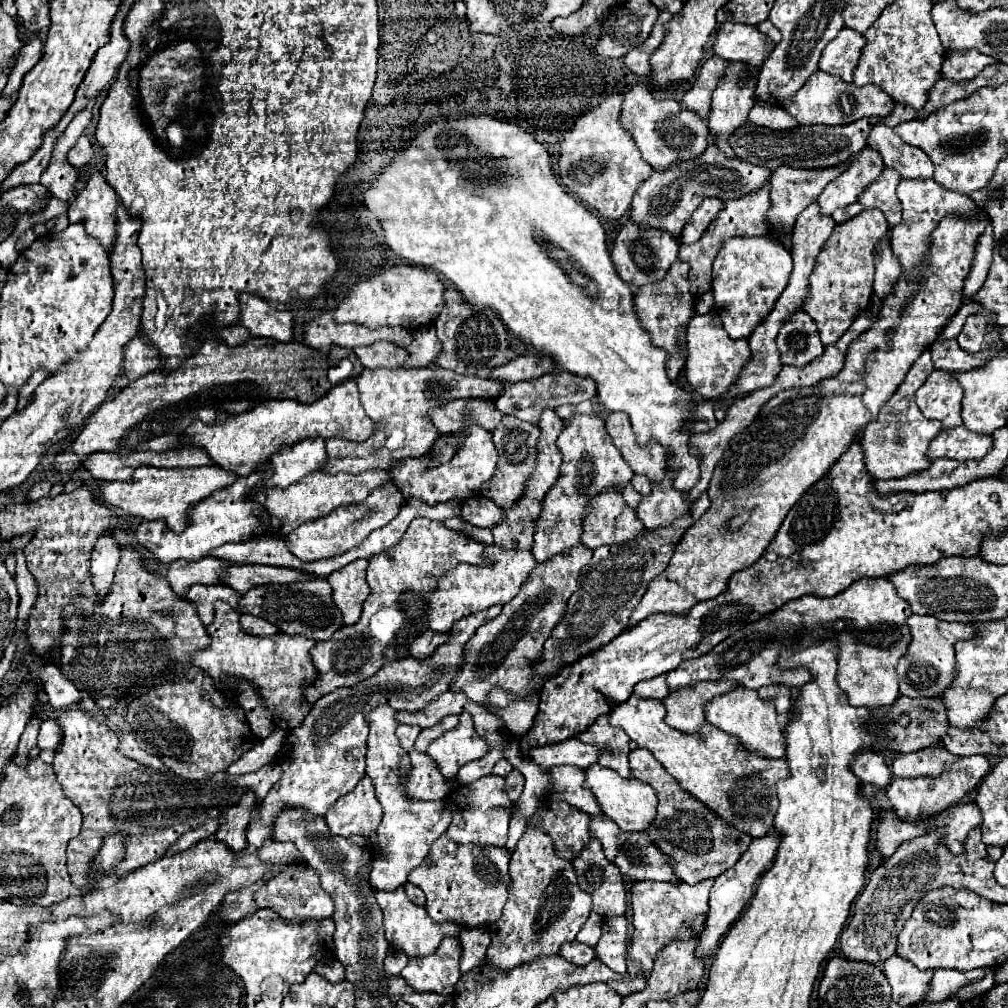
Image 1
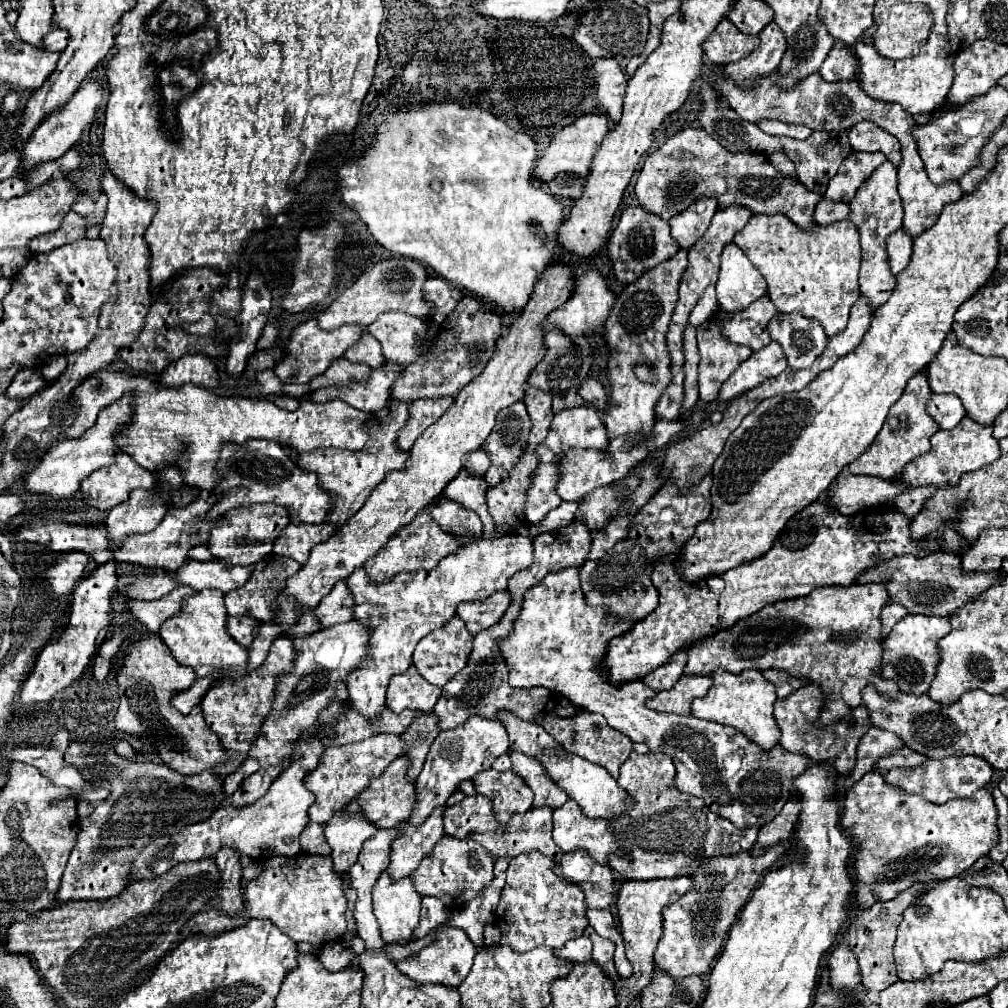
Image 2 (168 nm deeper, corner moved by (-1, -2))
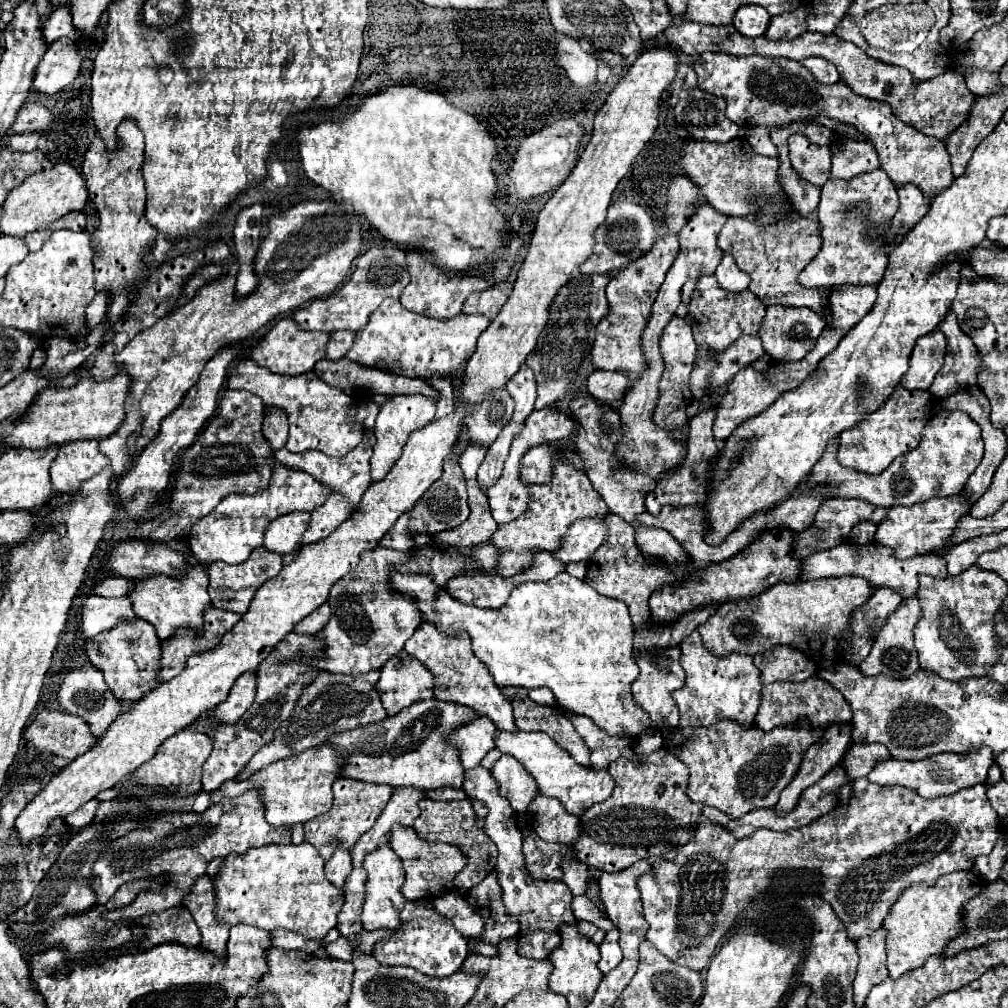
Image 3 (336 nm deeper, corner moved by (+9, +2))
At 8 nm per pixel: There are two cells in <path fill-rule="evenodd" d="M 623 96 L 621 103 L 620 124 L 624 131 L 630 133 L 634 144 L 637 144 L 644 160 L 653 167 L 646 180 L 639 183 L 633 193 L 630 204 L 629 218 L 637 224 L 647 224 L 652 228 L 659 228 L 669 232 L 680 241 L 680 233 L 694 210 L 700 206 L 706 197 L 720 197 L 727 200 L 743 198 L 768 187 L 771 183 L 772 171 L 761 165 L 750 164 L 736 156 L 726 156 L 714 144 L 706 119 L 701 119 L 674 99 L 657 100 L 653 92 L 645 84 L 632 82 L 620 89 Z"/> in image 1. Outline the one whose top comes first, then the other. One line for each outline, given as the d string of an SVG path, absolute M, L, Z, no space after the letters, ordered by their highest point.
M632 82L620 89L623 96L621 103L620 124L630 133L637 144L644 160L653 169L667 169L678 162L701 155L711 141L711 133L706 119L701 119L674 99L657 100L645 84Z
M711 139L701 155L678 162L667 169L653 169L633 193L629 218L637 224L644 223L665 230L680 241L681 230L703 199L720 197L730 200L752 195L752 192L770 185L771 175L772 171L761 165L750 164L736 156L726 156Z

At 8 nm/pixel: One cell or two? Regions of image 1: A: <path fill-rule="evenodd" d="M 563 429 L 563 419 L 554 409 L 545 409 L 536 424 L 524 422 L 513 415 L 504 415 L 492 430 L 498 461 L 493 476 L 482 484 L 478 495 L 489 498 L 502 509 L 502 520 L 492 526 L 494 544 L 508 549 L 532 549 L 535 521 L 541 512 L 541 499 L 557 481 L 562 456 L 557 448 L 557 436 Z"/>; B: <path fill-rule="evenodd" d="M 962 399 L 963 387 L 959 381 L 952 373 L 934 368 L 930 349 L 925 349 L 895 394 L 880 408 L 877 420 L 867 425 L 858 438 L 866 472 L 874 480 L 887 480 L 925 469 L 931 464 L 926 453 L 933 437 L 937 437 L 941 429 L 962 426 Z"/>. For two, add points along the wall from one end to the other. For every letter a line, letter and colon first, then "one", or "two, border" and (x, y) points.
A: two, border (537, 425), (539, 434), (532, 471), (524, 482), (521, 495), (512, 504), (501, 508)
B: two, border (935, 368), (914, 393), (914, 402), (928, 419), (936, 419), (942, 428)

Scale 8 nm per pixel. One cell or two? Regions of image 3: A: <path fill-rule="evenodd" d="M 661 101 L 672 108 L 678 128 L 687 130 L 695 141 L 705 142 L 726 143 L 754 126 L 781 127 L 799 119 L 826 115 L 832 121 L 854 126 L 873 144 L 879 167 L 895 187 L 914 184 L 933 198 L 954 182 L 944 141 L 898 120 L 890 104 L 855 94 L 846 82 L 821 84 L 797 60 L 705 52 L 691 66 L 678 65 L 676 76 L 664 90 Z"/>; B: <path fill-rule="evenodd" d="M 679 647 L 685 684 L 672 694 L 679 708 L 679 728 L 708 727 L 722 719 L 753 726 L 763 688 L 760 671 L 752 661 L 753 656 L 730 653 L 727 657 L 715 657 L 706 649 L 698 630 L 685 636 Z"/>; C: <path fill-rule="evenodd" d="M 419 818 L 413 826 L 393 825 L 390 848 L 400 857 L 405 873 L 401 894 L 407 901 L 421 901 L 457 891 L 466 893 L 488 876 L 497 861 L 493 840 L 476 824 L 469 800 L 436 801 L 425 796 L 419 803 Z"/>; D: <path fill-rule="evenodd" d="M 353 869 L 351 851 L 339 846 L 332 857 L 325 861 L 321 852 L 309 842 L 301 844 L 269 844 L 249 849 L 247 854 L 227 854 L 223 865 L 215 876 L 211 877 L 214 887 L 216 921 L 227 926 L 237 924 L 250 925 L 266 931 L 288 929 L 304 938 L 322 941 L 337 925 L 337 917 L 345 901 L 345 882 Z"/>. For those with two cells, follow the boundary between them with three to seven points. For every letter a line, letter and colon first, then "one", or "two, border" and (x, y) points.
A: two, border (693, 65), (697, 84), (705, 91), (721, 97), (725, 101), (724, 114), (742, 129)
B: one
C: two, border (413, 826), (413, 830), (429, 842), (457, 846), (467, 859), (452, 881), (454, 889)
D: two, border (325, 861), (323, 868), (324, 876), (343, 896)

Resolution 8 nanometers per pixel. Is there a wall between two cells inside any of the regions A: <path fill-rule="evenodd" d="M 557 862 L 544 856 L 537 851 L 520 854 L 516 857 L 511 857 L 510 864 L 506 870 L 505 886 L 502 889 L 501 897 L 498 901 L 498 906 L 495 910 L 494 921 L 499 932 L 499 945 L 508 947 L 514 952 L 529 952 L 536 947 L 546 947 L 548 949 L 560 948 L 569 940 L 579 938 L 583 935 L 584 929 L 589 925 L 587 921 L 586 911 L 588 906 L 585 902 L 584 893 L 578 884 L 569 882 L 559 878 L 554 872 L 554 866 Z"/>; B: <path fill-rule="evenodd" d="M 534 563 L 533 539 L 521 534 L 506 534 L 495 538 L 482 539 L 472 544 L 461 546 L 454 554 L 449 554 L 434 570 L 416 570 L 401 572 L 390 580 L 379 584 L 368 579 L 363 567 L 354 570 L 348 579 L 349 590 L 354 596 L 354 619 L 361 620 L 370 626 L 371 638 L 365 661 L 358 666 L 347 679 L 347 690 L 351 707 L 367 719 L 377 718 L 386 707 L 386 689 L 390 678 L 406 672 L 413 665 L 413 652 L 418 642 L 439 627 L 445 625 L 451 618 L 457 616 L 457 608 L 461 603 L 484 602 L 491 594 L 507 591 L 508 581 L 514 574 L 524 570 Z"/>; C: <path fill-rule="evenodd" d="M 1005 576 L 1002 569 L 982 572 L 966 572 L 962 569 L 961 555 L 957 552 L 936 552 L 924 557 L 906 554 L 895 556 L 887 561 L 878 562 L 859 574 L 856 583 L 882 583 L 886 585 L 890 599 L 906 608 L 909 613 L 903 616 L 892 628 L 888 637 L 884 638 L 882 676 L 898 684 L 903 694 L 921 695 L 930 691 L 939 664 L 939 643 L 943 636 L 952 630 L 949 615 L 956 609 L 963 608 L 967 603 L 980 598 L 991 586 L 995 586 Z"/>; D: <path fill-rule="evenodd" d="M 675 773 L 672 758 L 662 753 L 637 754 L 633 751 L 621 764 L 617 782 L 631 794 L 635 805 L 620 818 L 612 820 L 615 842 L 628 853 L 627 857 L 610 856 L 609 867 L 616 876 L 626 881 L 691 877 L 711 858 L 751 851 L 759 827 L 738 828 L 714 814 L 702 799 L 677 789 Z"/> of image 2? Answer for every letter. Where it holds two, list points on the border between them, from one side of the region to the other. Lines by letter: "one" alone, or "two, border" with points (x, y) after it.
A: one
B: one
C: two, border (909, 613), (925, 613), (948, 618)
D: one

